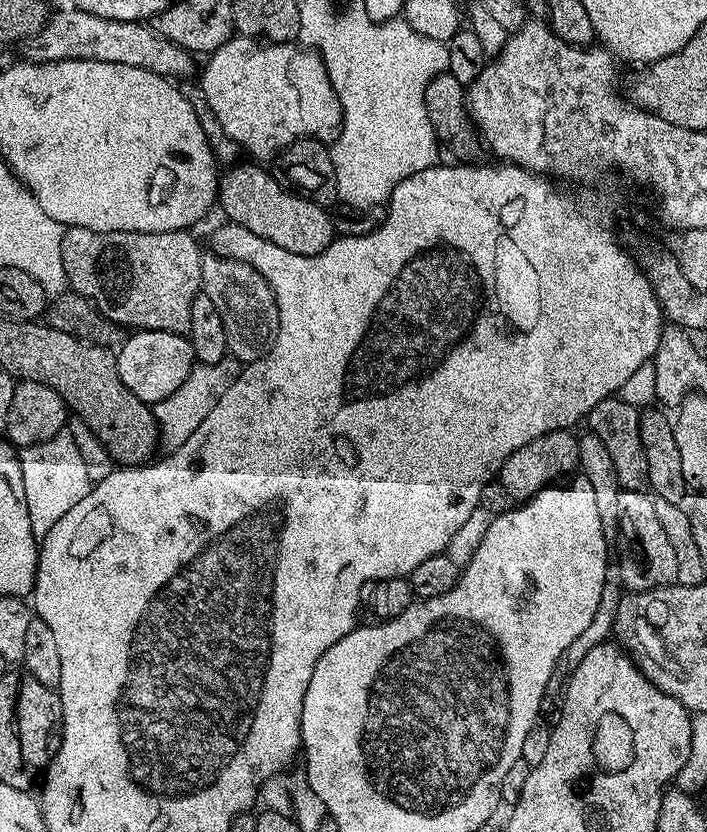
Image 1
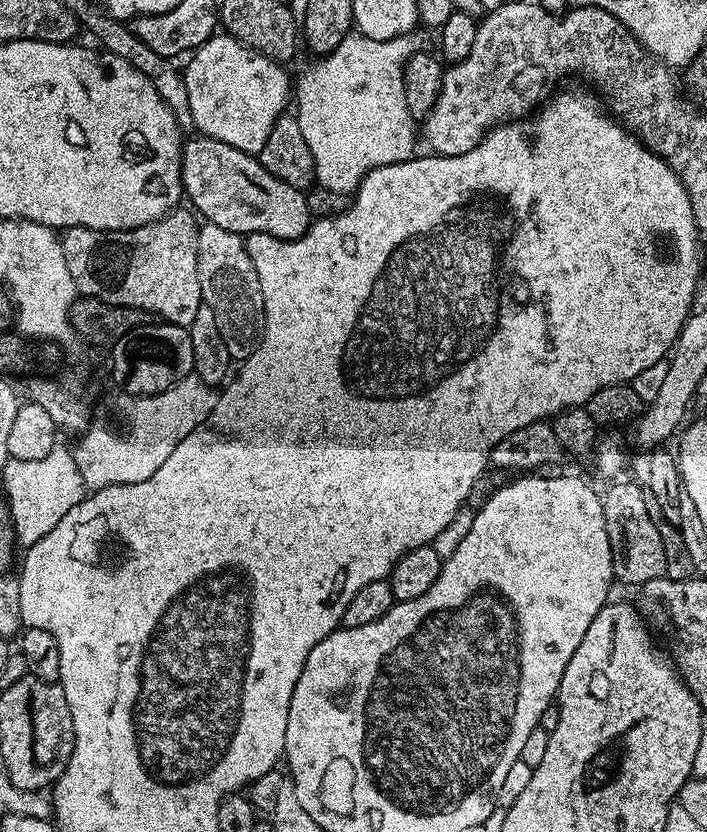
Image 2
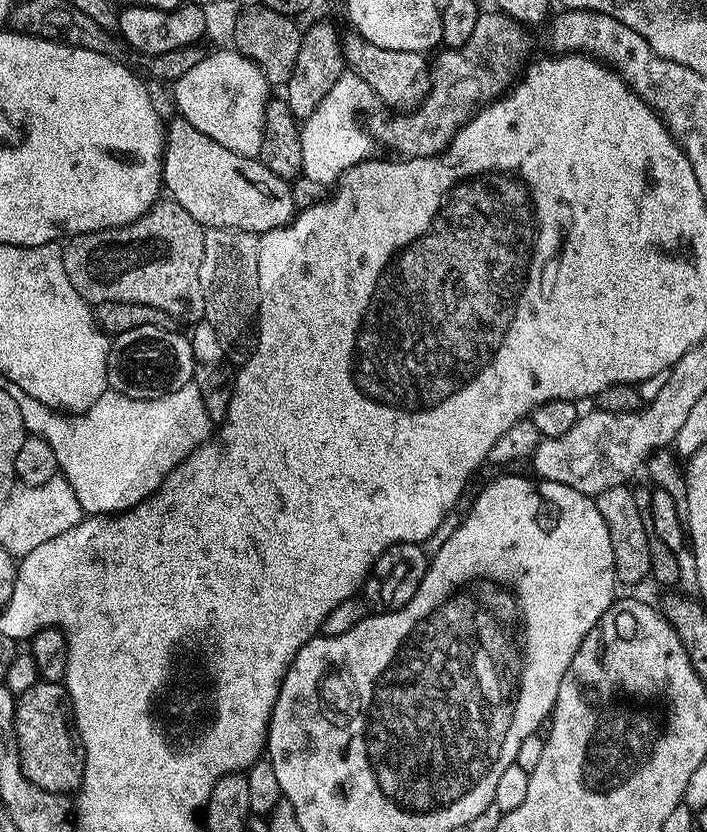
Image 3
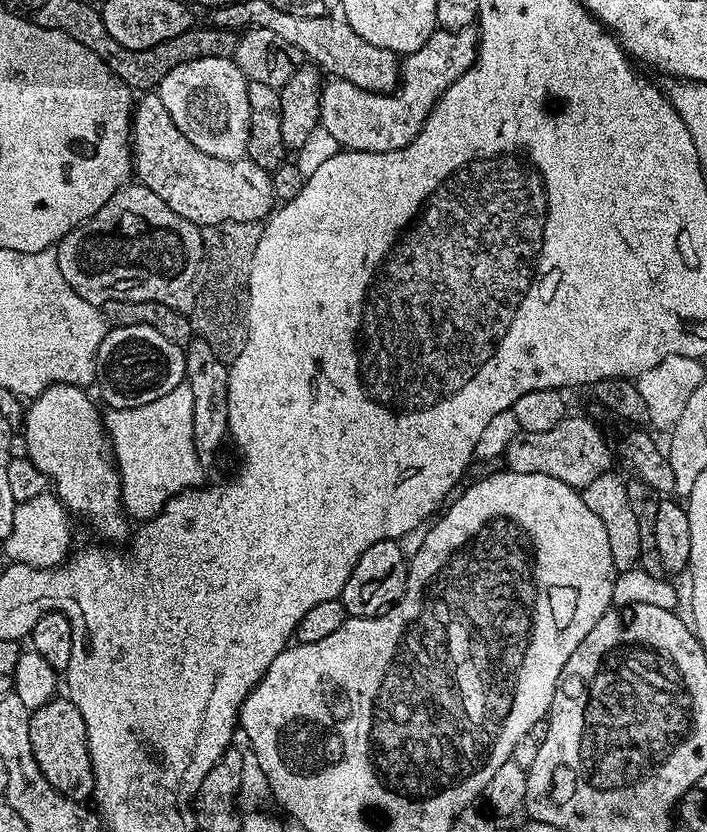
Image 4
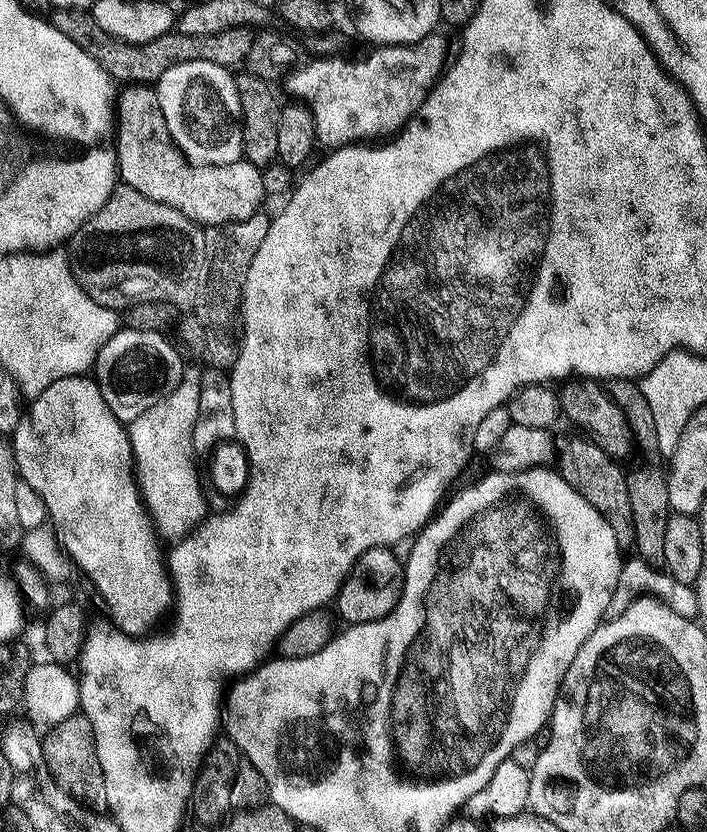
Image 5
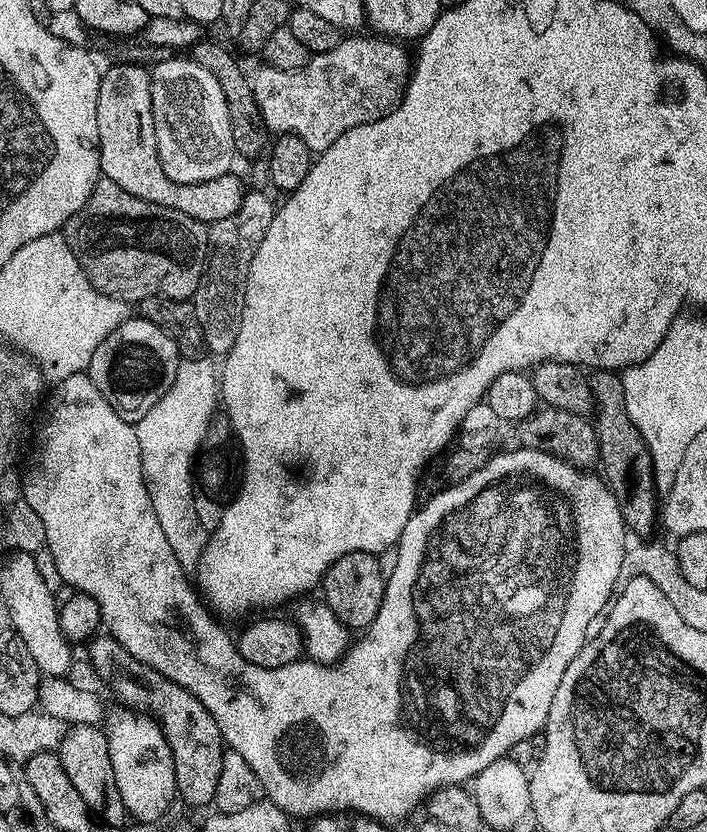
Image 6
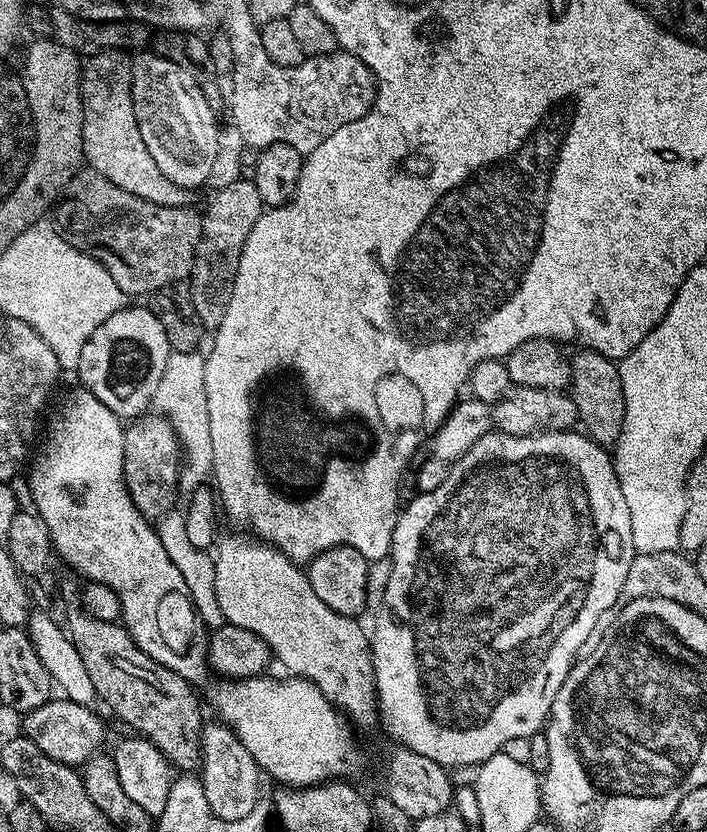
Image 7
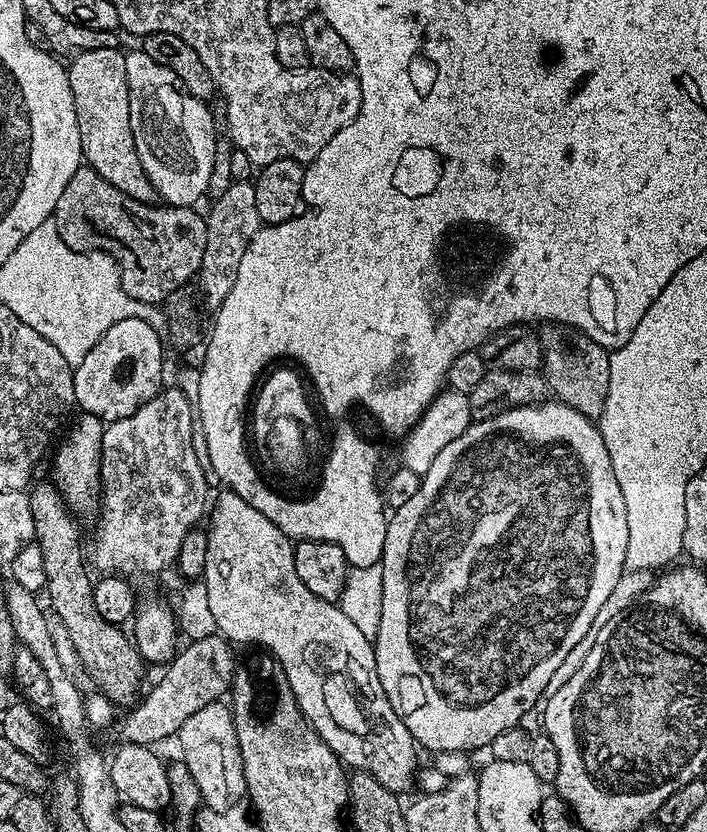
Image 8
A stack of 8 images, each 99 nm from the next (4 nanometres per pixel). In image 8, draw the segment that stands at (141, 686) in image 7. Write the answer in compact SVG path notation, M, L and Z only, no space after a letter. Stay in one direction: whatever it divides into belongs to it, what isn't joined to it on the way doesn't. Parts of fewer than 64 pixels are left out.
M33 483L28 496L36 532L34 540L42 546L42 562L46 562L46 597L48 596L49 602L52 603L51 611L56 612L65 622L77 651L79 665L88 671L98 686L96 688L116 706L135 705L141 695L140 683L144 680L146 661L133 637L129 633L127 636L121 625L106 622L102 614L94 610L94 580L93 577L88 577L90 570L86 565L85 553L84 556L80 553L80 528L76 525L77 517L68 507L55 483L47 483Z

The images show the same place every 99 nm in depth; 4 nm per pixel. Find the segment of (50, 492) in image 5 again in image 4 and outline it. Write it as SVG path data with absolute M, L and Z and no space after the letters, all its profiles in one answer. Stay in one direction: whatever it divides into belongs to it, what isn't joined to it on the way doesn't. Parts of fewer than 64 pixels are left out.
M55 384L46 389L41 396L35 397L29 403L32 404L29 408L27 405L26 415L22 420L24 444L28 447L26 456L43 476L50 478L55 496L60 499L69 513L76 515L77 512L80 516L100 520L100 532L108 539L105 541L116 542L116 539L124 532L125 520L120 499L120 471L116 468L102 412L96 409L95 402L84 392L87 391L78 384Z

